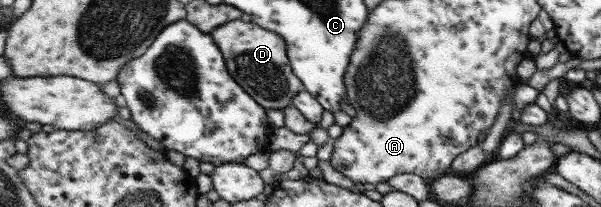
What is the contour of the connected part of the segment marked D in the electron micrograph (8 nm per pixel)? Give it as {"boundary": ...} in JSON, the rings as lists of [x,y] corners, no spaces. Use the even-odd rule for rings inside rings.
{"boundary":[[[230,20],[211,30],[211,38],[219,49],[231,78],[264,109],[282,109],[290,104],[294,94],[304,90],[303,84],[292,73],[283,39],[254,22]]]}

